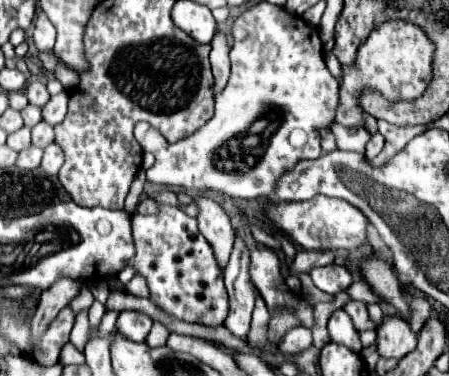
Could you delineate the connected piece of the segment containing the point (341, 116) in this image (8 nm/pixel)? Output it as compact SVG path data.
M385 20L379 24L359 46L357 56L351 64L343 64L343 76L339 82L339 104L335 112L335 122L349 128L365 128L365 110L359 100L367 90L381 94L387 102L397 100L417 100L425 94L433 80L433 40L425 30L409 20Z

